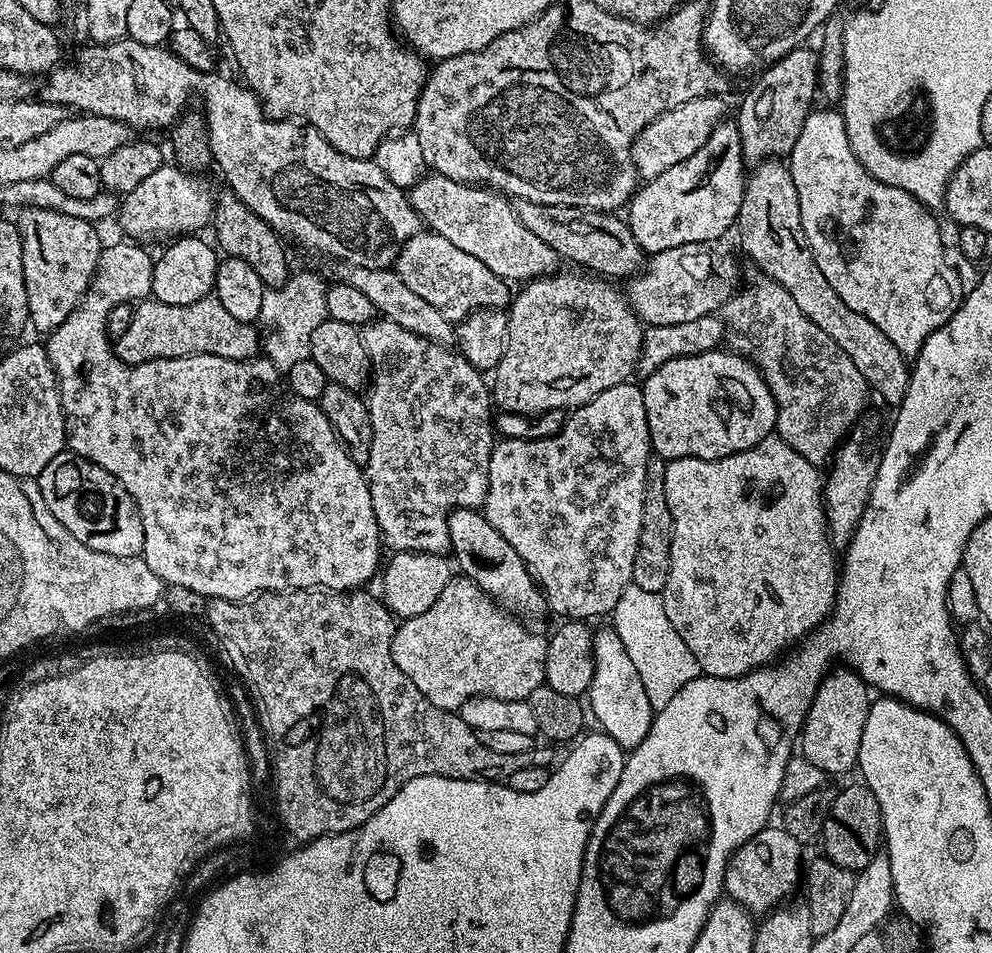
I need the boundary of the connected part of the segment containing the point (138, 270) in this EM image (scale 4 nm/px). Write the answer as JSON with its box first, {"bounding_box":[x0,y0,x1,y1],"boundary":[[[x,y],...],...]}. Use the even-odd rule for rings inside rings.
{"bounding_box":[47,242,382,600],"boundary":[[[124,242],[128,244],[112,244],[103,249],[98,258],[98,267],[96,273],[92,275],[92,280],[88,283],[88,290],[84,294],[84,299],[80,301],[80,305],[68,315],[66,322],[62,322],[62,326],[58,326],[47,337],[48,340],[48,358],[47,363],[52,366],[56,372],[56,377],[60,385],[60,407],[64,413],[64,427],[66,429],[66,444],[76,455],[86,458],[90,462],[94,462],[98,466],[102,466],[102,470],[106,470],[113,476],[121,486],[123,486],[130,494],[130,498],[136,504],[138,514],[142,518],[142,534],[144,535],[144,551],[142,559],[146,562],[146,566],[150,566],[150,570],[154,570],[154,574],[165,585],[173,584],[174,586],[186,586],[186,590],[194,590],[194,594],[205,597],[208,600],[250,600],[254,596],[260,595],[261,592],[290,592],[293,590],[327,590],[330,592],[347,592],[349,590],[360,590],[365,587],[364,584],[372,575],[379,573],[382,568],[382,559],[380,560],[380,548],[382,549],[382,541],[380,539],[380,527],[374,518],[374,506],[370,502],[370,490],[368,489],[368,477],[365,469],[361,465],[352,461],[348,455],[348,449],[340,443],[336,437],[336,432],[330,426],[330,422],[326,418],[326,414],[321,410],[319,403],[303,400],[300,397],[292,395],[286,390],[282,383],[282,372],[276,368],[274,362],[267,358],[253,358],[250,360],[231,360],[230,358],[218,358],[217,356],[183,356],[182,358],[166,358],[165,360],[151,360],[150,362],[142,362],[141,364],[127,364],[117,358],[113,345],[110,343],[110,337],[106,330],[106,318],[110,314],[110,310],[119,304],[127,304],[129,302],[139,302],[149,299],[152,296],[152,283],[154,282],[154,256],[148,253],[146,249],[139,248],[139,243]]]}

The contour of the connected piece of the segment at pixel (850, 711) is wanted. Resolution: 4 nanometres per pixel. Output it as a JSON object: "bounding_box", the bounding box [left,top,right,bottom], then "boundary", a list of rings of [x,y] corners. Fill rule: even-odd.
{"bounding_box":[798,666,872,774],"boundary":[[[836,666],[825,675],[814,694],[814,702],[804,719],[804,727],[798,737],[798,748],[825,774],[848,772],[857,767],[862,746],[862,730],[866,730],[866,718],[872,705],[870,685],[847,666]]]}

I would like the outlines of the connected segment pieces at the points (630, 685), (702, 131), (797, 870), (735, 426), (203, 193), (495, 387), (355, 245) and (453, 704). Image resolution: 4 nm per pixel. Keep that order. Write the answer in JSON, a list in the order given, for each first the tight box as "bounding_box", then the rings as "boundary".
[{"bounding_box":[586,626,654,750],"boundary":[[[605,626],[600,632],[598,630],[593,635],[592,649],[595,670],[586,693],[589,713],[594,714],[603,730],[624,750],[634,749],[652,728],[654,715],[650,698],[646,698],[646,690],[642,690],[642,678],[638,678],[638,670],[615,629]]]},{"bounding_box":[632,94,725,182],"boundary":[[[720,94],[690,98],[690,102],[682,102],[682,106],[666,110],[658,118],[654,118],[654,122],[647,124],[632,143],[632,161],[637,177],[647,182],[658,178],[658,174],[666,174],[670,166],[686,162],[686,158],[700,149],[706,138],[710,138],[712,131],[725,119],[724,99]]]},{"bounding_box":[724,826,802,914],"boundary":[[[769,826],[763,828],[758,834],[754,834],[746,841],[736,853],[728,859],[728,865],[724,871],[724,892],[731,899],[740,904],[749,914],[768,914],[777,907],[779,900],[784,900],[796,888],[796,883],[802,880],[802,860],[800,864],[800,852],[802,845],[782,826]]]},{"bounding_box":[643,350,776,461],"boundary":[[[731,350],[674,358],[643,381],[646,422],[652,451],[665,461],[693,456],[717,460],[750,450],[776,430],[776,403],[764,375],[751,360]]]},{"bounding_box":[118,162,214,238],"boundary":[[[172,162],[161,164],[154,174],[134,186],[134,190],[123,193],[119,201],[118,221],[125,237],[168,236],[176,238],[181,234],[196,234],[199,228],[209,227],[214,216],[214,191],[200,176],[191,176],[191,171]]]},{"bounding_box":[490,270,645,416],"boundary":[[[557,270],[547,276],[537,276],[536,279],[527,281],[523,285],[521,292],[515,293],[514,299],[507,309],[508,314],[508,341],[506,342],[506,354],[502,354],[502,362],[494,369],[494,377],[496,381],[491,381],[490,395],[494,401],[495,407],[500,412],[517,412],[520,416],[539,416],[546,410],[554,410],[555,408],[563,408],[565,410],[575,410],[581,404],[590,402],[598,394],[602,394],[602,390],[610,390],[610,386],[618,386],[619,384],[627,384],[633,379],[632,371],[637,371],[640,363],[640,351],[642,350],[642,342],[644,341],[645,325],[639,316],[636,315],[632,305],[628,303],[625,293],[615,288],[615,283],[609,282],[607,279],[601,278],[595,274],[581,274],[576,270],[568,270],[572,272],[564,272],[565,270]]]},{"bounding_box":[39,38,422,268],"boundary":[[[125,38],[115,40],[113,44],[89,43],[87,47],[77,54],[73,64],[61,63],[39,81],[39,99],[80,114],[114,118],[133,130],[139,130],[167,129],[175,125],[181,111],[191,105],[188,103],[195,96],[200,96],[215,167],[220,167],[228,175],[230,191],[246,202],[246,206],[250,206],[250,210],[254,210],[254,214],[262,217],[281,237],[297,240],[316,252],[325,252],[341,260],[344,266],[392,268],[396,255],[400,253],[400,245],[422,230],[422,221],[412,209],[409,193],[394,186],[394,182],[378,170],[375,159],[359,160],[334,150],[319,130],[303,122],[292,118],[270,118],[260,103],[260,97],[243,83],[235,84],[219,76],[216,70],[200,72],[164,46],[142,46],[142,42]]]},{"bounding_box":[392,574,548,710],"boundary":[[[456,574],[453,575],[450,582],[446,582],[446,590],[442,590],[442,594],[438,594],[438,602],[434,602],[434,606],[430,606],[430,610],[424,611],[423,614],[414,614],[414,618],[409,620],[401,619],[399,621],[392,639],[394,666],[398,666],[398,670],[402,670],[402,674],[406,674],[406,678],[410,678],[410,682],[414,682],[414,686],[418,686],[418,690],[422,690],[424,697],[439,708],[459,710],[462,702],[475,696],[489,696],[499,700],[527,700],[530,694],[534,694],[534,690],[545,687],[544,675],[546,674],[546,650],[548,649],[548,636],[545,633],[531,632],[527,627],[531,628],[523,619],[513,616],[511,612],[500,607],[469,576]]]}]

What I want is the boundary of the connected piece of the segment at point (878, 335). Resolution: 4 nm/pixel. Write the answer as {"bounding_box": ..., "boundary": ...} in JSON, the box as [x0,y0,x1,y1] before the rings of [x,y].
{"bounding_box":[735,159,910,406],"boundary":[[[783,159],[762,160],[747,173],[742,194],[742,206],[736,216],[735,227],[740,228],[740,248],[753,260],[755,267],[770,277],[790,298],[794,298],[798,310],[818,326],[826,330],[842,350],[846,350],[850,362],[858,366],[858,374],[891,406],[898,406],[908,389],[910,364],[905,356],[858,310],[850,310],[834,286],[826,282],[826,274],[818,270],[818,262],[808,245],[806,230],[802,226],[802,210],[798,202],[798,186],[794,186],[792,171]]]}

